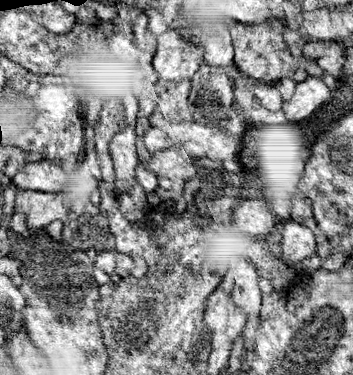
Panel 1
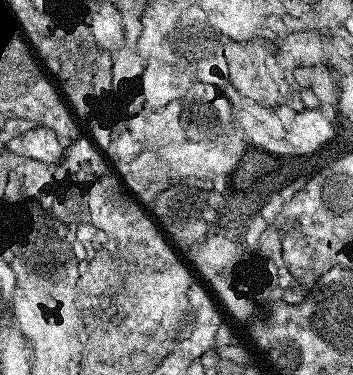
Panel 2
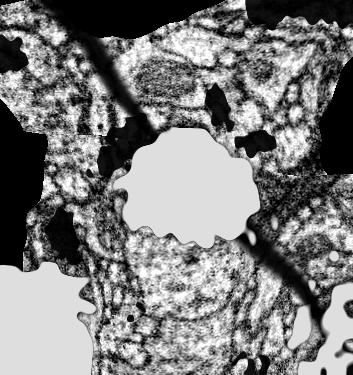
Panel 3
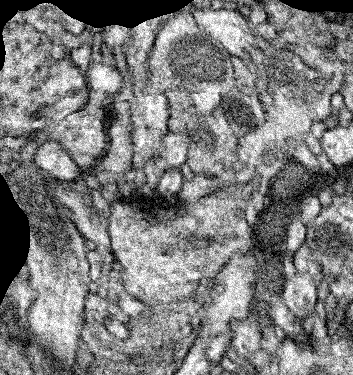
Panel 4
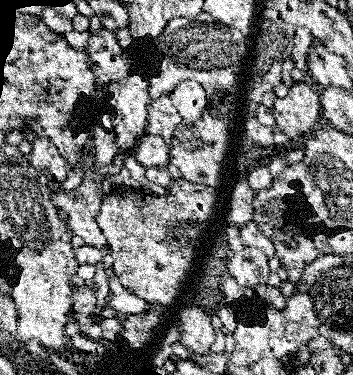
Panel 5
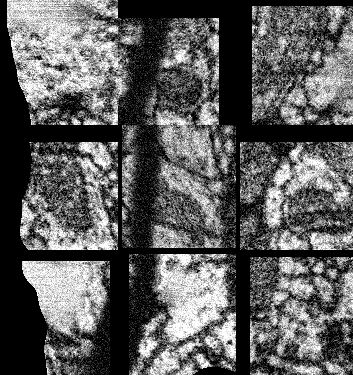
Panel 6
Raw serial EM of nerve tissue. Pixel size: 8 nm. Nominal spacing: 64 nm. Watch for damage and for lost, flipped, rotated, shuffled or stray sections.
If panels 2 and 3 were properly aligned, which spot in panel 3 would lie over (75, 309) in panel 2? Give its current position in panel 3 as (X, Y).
(101, 353)

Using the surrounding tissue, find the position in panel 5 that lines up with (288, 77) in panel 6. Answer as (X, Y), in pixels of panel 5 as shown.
(255, 99)

